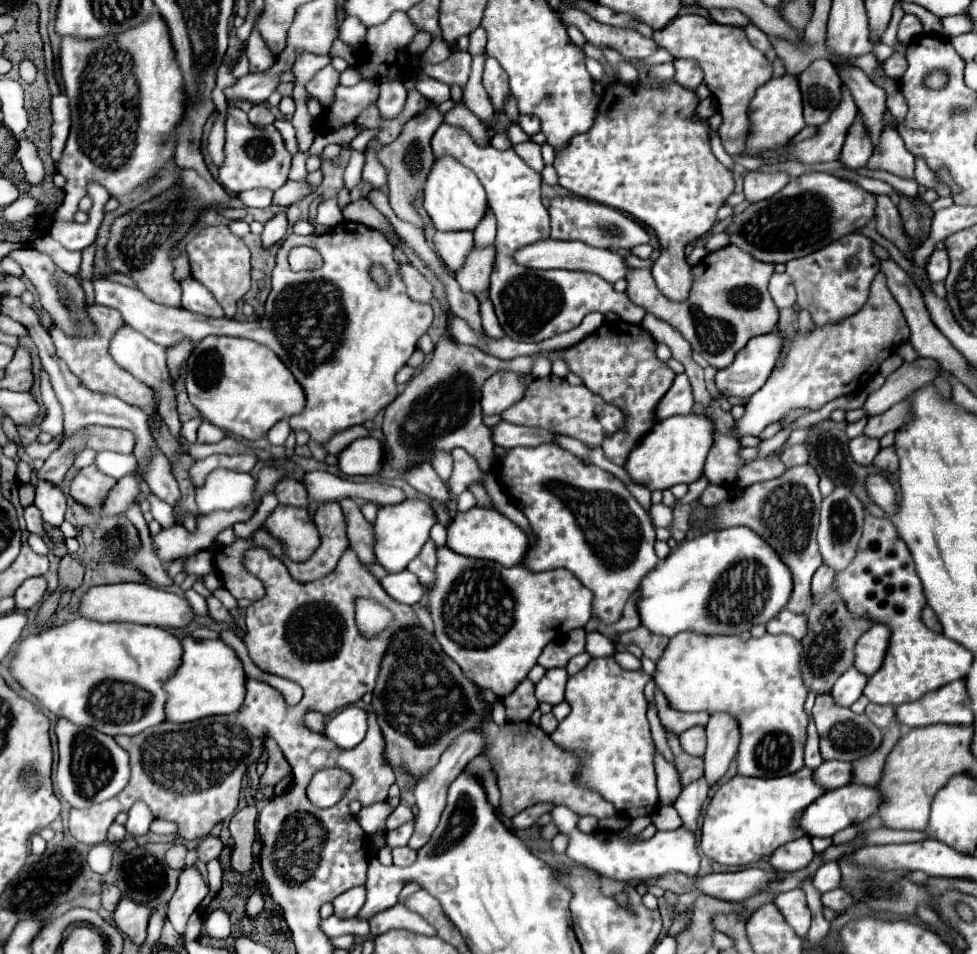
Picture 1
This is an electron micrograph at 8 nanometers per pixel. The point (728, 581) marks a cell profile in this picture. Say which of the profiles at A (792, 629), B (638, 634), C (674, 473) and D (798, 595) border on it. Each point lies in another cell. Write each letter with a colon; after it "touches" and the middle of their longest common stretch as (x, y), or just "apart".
A: touches (774, 617)
B: touches (653, 632)
C: apart
D: touches (770, 546)

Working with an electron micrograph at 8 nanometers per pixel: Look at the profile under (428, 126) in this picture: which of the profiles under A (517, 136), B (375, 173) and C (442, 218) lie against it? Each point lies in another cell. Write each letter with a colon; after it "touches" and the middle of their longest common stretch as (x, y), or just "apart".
A: apart
B: touches (383, 167)
C: touches (427, 175)

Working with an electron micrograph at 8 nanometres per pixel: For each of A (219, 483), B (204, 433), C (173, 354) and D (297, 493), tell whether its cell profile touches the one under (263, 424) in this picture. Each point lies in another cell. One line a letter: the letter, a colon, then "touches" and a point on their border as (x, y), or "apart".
A: apart
B: touches (217, 426)
C: touches (190, 353)
D: apart

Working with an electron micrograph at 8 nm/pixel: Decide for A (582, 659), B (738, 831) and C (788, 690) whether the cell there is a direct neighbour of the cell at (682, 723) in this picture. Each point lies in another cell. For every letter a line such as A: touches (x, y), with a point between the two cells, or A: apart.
A: apart
B: apart
C: touches (675, 708)

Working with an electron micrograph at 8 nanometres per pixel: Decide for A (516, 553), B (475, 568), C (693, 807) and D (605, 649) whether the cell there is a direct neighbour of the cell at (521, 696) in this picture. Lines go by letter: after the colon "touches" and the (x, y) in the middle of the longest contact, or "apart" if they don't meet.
A: apart
B: touches (514, 688)
C: apart
D: apart

